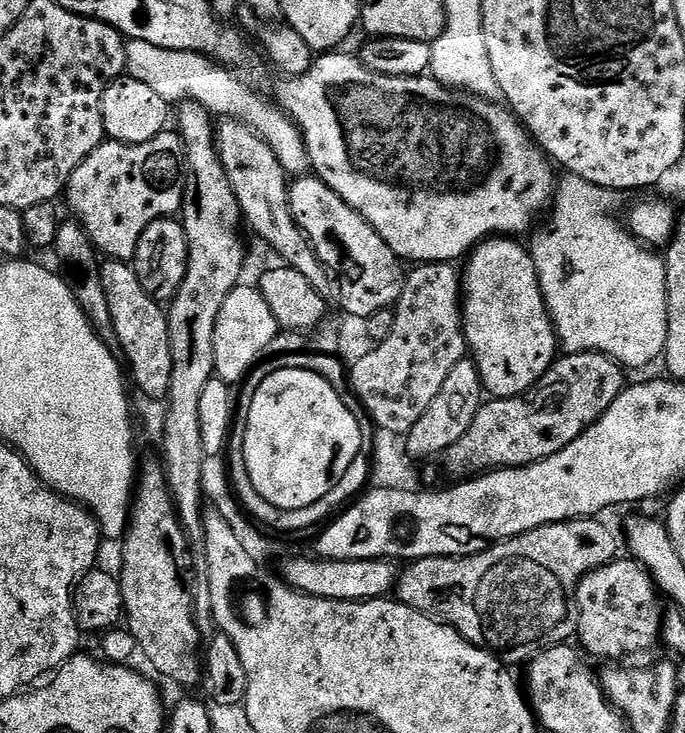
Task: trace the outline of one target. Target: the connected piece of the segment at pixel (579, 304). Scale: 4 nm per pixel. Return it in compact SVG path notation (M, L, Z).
M571 174L561 175L558 183L554 188L554 195L550 201L550 211L547 213L548 225L533 238L530 243L530 251L532 253L532 261L536 267L536 273L540 279L542 286L542 294L544 301L548 307L549 314L552 315L552 324L556 327L556 339L559 347L565 353L570 352L601 352L610 358L614 358L623 364L625 369L644 368L647 364L652 364L661 359L666 346L666 330L668 329L668 295L666 294L666 266L663 259L658 255L655 256L655 251L649 250L645 245L641 244L631 231L623 223L620 224L612 216L607 216L608 212L608 196L610 197L609 189L602 186L594 186L590 182L586 182L586 178L578 178Z

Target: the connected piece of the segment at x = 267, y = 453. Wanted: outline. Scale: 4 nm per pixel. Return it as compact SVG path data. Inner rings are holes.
M278 370L278 374L270 374L262 386L258 386L258 394L254 394L254 402L250 402L250 414L244 431L244 457L246 470L250 474L250 482L254 482L254 490L282 510L302 510L306 506L314 506L350 470L354 458L358 458L362 446L362 430L360 423L346 410L346 402L338 398L338 390L326 382L318 374L310 370Z

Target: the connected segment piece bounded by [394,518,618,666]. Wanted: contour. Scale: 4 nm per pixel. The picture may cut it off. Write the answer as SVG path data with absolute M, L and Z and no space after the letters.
M585 518L582 520L567 520L557 524L547 524L546 526L538 526L538 530L530 530L526 534L515 536L512 540L505 540L503 544L495 544L492 548L488 548L484 552L479 552L473 556L431 556L425 560L413 560L405 567L408 568L405 572L403 569L399 573L398 583L394 589L395 599L414 610L418 610L422 614L440 620L443 624L450 625L451 628L458 630L462 634L462 638L466 638L470 643L477 644L479 648L485 648L487 652L492 652L499 656L505 664L515 666L515 664L522 663L521 665L523 665L525 662L531 661L532 657L539 654L539 652L545 652L548 648L557 648L559 644L567 644L577 635L577 621L570 615L569 605L568 608L564 605L567 600L569 603L570 590L575 590L579 586L587 572L593 572L596 568L606 566L610 561L617 559L618 556L615 534L606 525L599 524L600 522L596 518Z

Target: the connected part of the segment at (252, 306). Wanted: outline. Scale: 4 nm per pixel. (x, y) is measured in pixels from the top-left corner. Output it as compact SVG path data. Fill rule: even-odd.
M237 286L230 298L226 298L214 326L215 375L233 386L239 385L256 367L258 358L268 352L270 342L274 342L274 338L282 330L270 311L270 306L266 306L266 298L262 298L259 287L244 287Z

